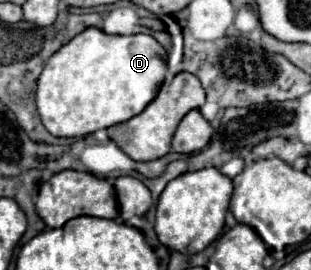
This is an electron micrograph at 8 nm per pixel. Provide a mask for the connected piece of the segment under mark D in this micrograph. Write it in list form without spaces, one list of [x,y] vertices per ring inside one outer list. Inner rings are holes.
[[[86,28],[64,44],[44,66],[36,106],[46,130],[54,136],[84,138],[140,114],[158,94],[166,76],[166,50],[150,34],[110,36]]]

